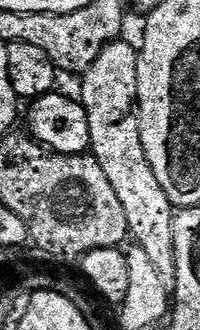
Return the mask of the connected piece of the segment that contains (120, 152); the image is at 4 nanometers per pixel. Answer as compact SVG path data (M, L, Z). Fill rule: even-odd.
M126 39L115 40L101 54L97 54L97 62L82 73L83 96L81 103L89 118L89 134L91 135L90 155L101 162L101 170L105 170L105 178L113 185L113 191L125 210L125 222L128 233L135 236L134 243L145 250L158 277L168 290L175 286L175 247L173 246L173 222L176 209L169 202L165 190L161 190L161 182L157 182L157 174L153 174L153 166L149 166L149 158L145 158L145 146L141 146L141 130L139 129L137 98L137 62L139 53L136 45L126 44Z

